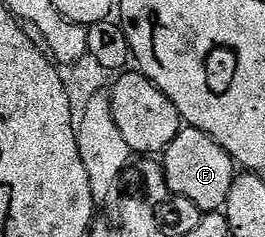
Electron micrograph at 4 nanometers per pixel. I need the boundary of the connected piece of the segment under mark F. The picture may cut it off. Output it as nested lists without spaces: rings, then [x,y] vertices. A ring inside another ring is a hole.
[[[192,128],[181,129],[171,140],[163,155],[163,169],[168,193],[192,200],[203,212],[217,212],[224,207],[235,177],[233,157],[211,136]]]

